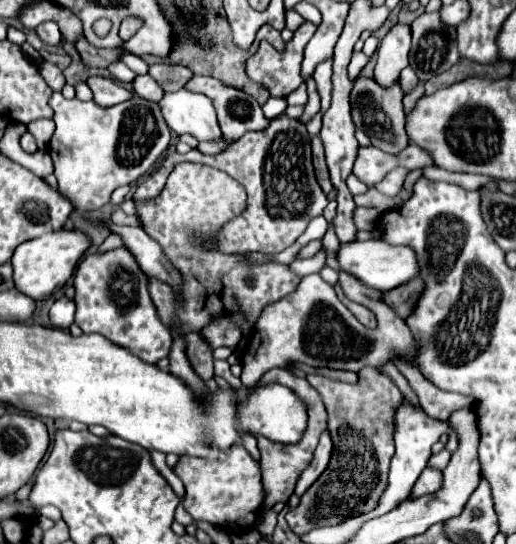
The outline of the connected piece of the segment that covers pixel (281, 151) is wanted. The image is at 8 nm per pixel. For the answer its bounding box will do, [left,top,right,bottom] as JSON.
[133,117,327,253]

